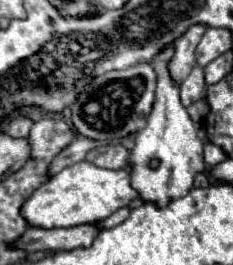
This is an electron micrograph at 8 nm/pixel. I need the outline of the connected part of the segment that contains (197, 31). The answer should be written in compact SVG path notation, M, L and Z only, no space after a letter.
M191 25L187 29L187 33L183 33L175 41L175 55L169 61L169 73L177 83L181 83L189 75L189 71L193 69L193 65L195 65L195 47L197 47L205 29L207 29L205 25Z

